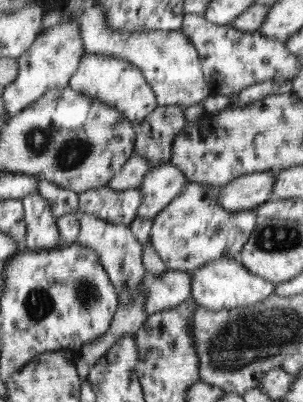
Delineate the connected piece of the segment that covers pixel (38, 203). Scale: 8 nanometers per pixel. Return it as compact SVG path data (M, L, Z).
M38 192L21 200L26 222L25 250L50 250L62 245L58 226L48 201Z

